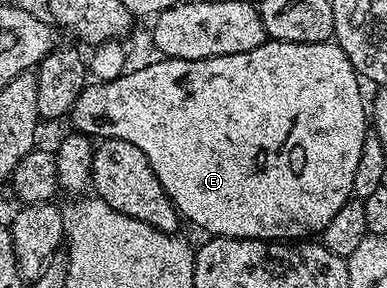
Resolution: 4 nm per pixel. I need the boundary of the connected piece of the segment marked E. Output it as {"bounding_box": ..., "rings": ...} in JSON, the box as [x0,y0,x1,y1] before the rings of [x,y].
{"bounding_box":[70,41,366,241],"rings":[[[266,41],[262,45],[258,45],[258,49],[250,49],[246,53],[230,53],[229,55],[219,55],[218,57],[210,57],[209,59],[166,59],[160,57],[157,60],[157,63],[148,63],[145,67],[138,68],[137,71],[132,71],[132,69],[125,70],[123,75],[118,76],[114,80],[89,82],[85,86],[84,92],[78,97],[78,101],[74,101],[74,109],[70,116],[70,122],[76,126],[73,128],[81,135],[95,137],[97,140],[121,139],[122,141],[130,141],[130,145],[138,145],[138,149],[142,149],[142,153],[146,153],[146,157],[150,161],[150,169],[154,169],[154,173],[158,177],[162,189],[172,198],[172,204],[176,206],[176,210],[180,212],[187,222],[189,219],[194,226],[201,227],[204,231],[209,231],[207,233],[209,236],[226,239],[304,241],[309,237],[316,237],[323,233],[326,225],[330,225],[334,213],[338,213],[338,209],[342,209],[342,205],[346,205],[348,200],[353,198],[354,173],[358,169],[358,157],[362,157],[362,145],[364,144],[366,134],[366,95],[364,99],[363,93],[360,92],[362,80],[357,75],[356,70],[350,65],[346,53],[342,53],[342,49],[338,44],[334,41],[327,43],[277,43],[275,41]]]}

